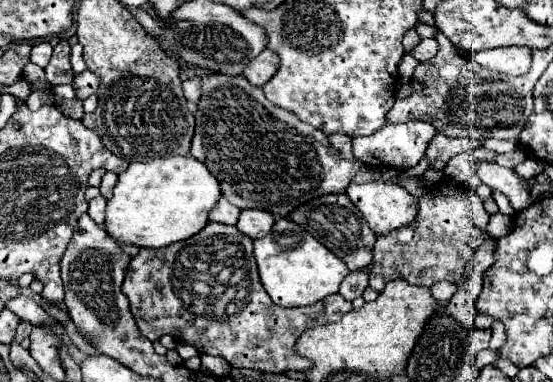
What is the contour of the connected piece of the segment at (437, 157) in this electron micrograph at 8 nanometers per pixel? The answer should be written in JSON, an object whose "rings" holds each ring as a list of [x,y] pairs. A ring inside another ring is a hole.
{"rings":[[[435,133],[425,155],[429,157],[433,169],[443,169],[451,157],[455,157],[463,151],[471,151],[477,145],[479,145],[479,141],[473,141],[473,139],[449,139],[447,135],[443,137],[441,133]]]}

